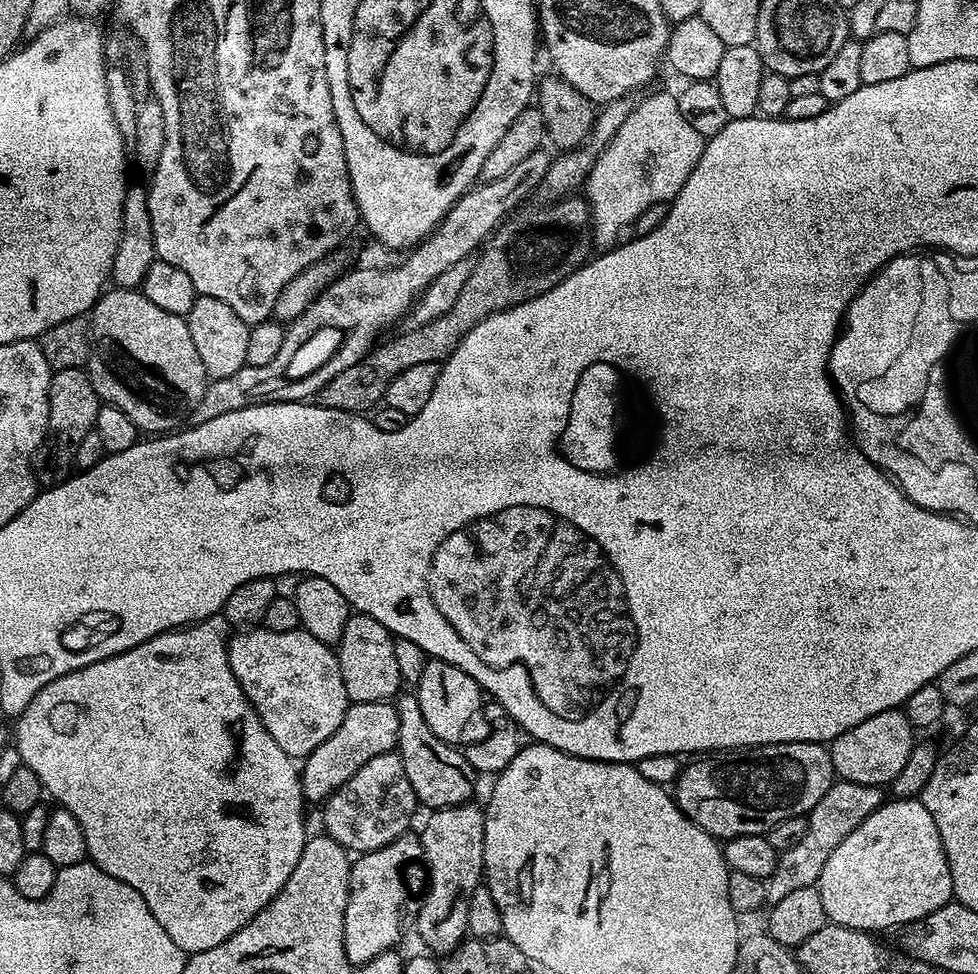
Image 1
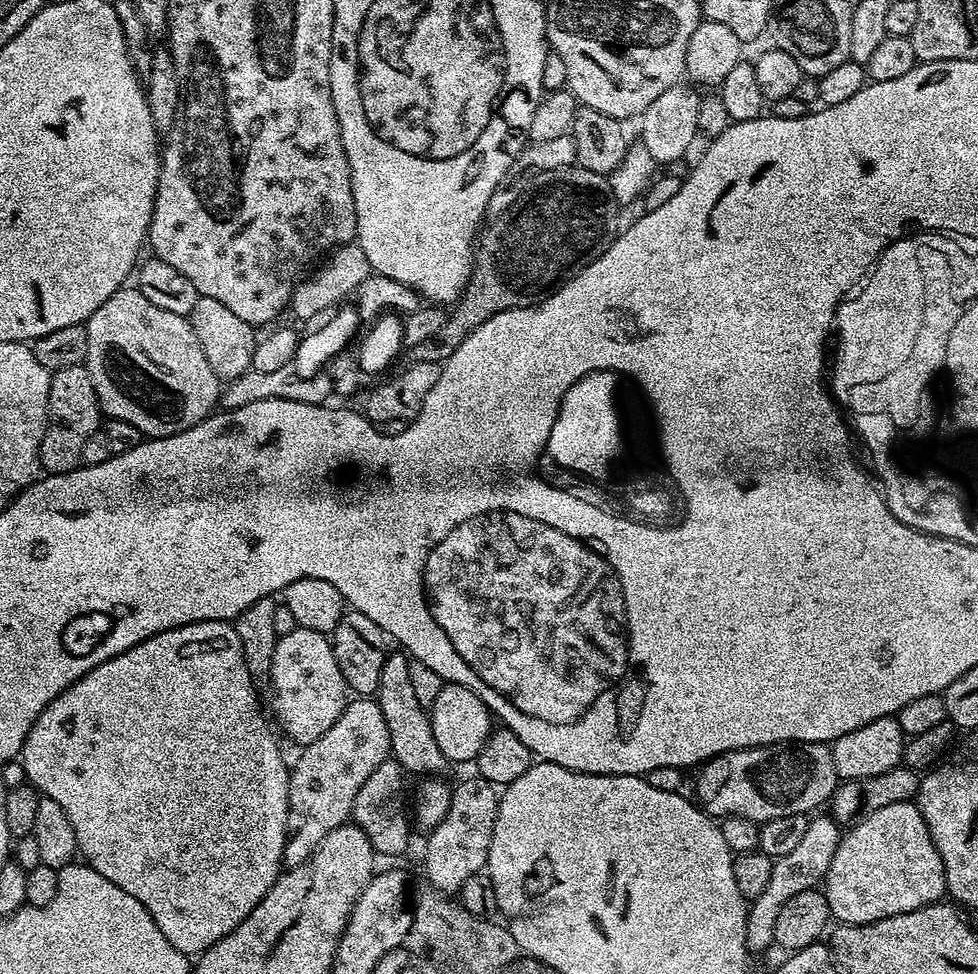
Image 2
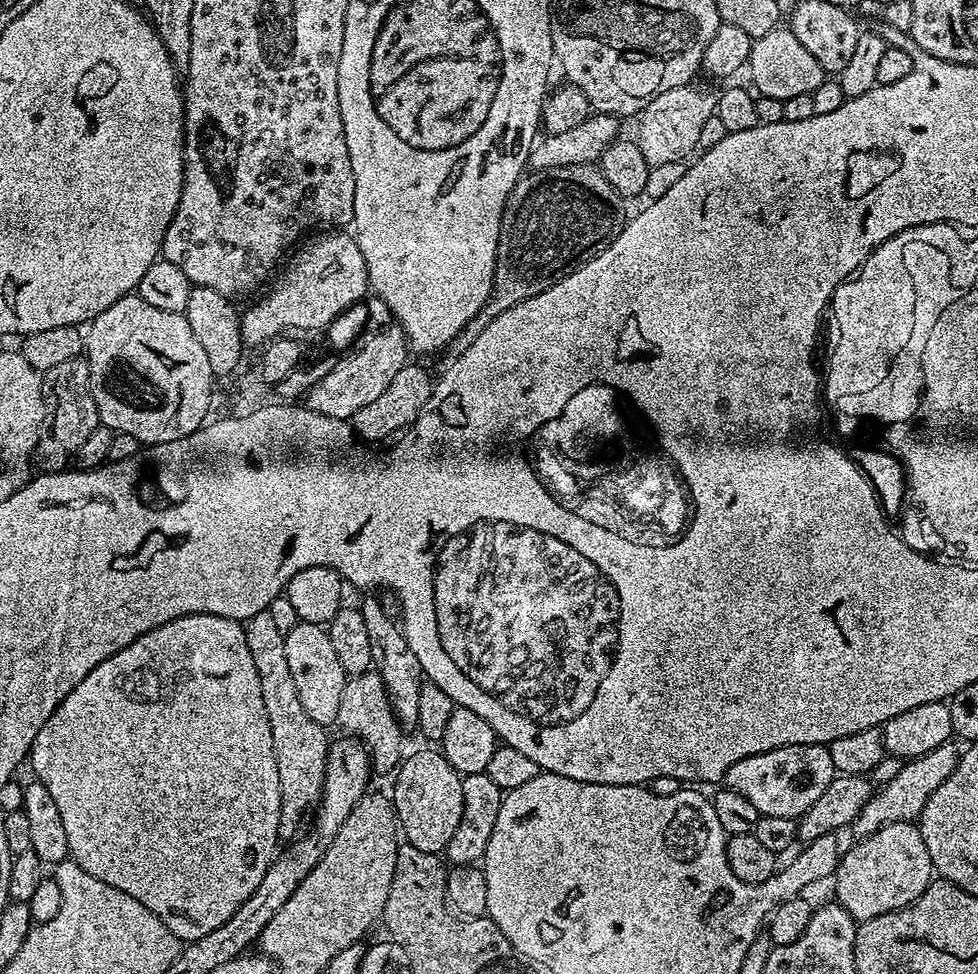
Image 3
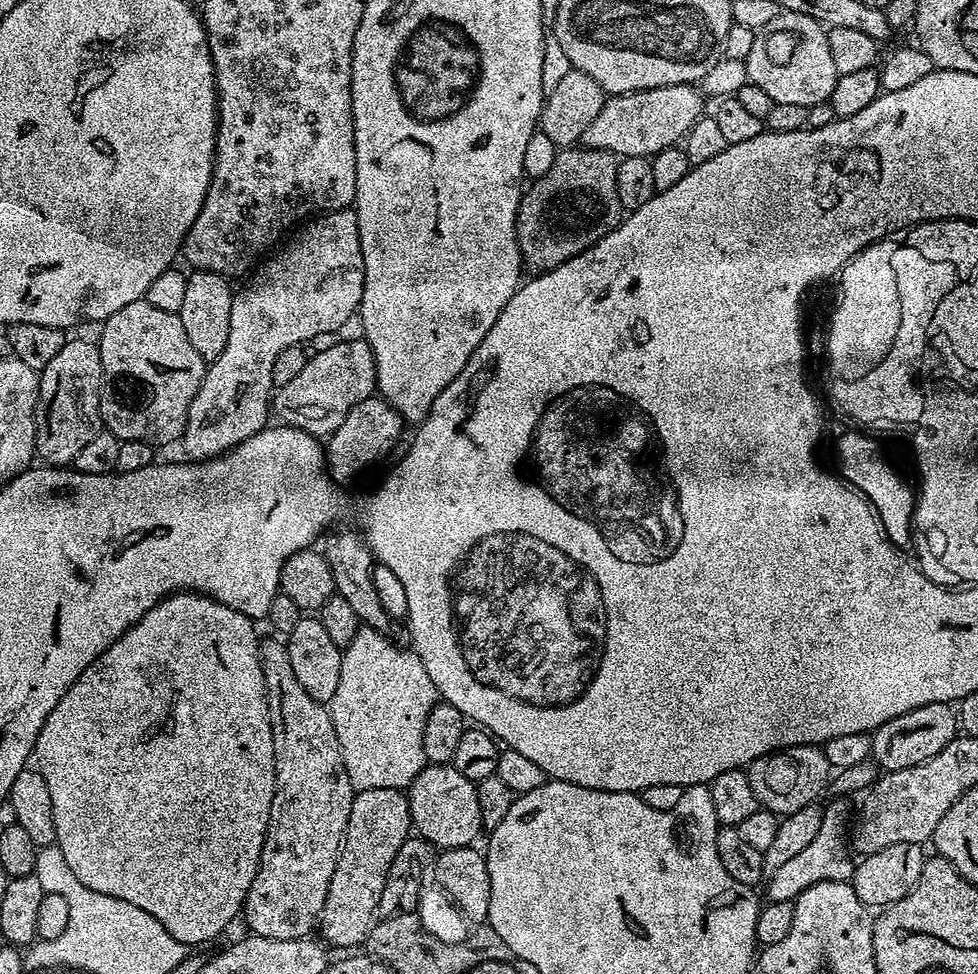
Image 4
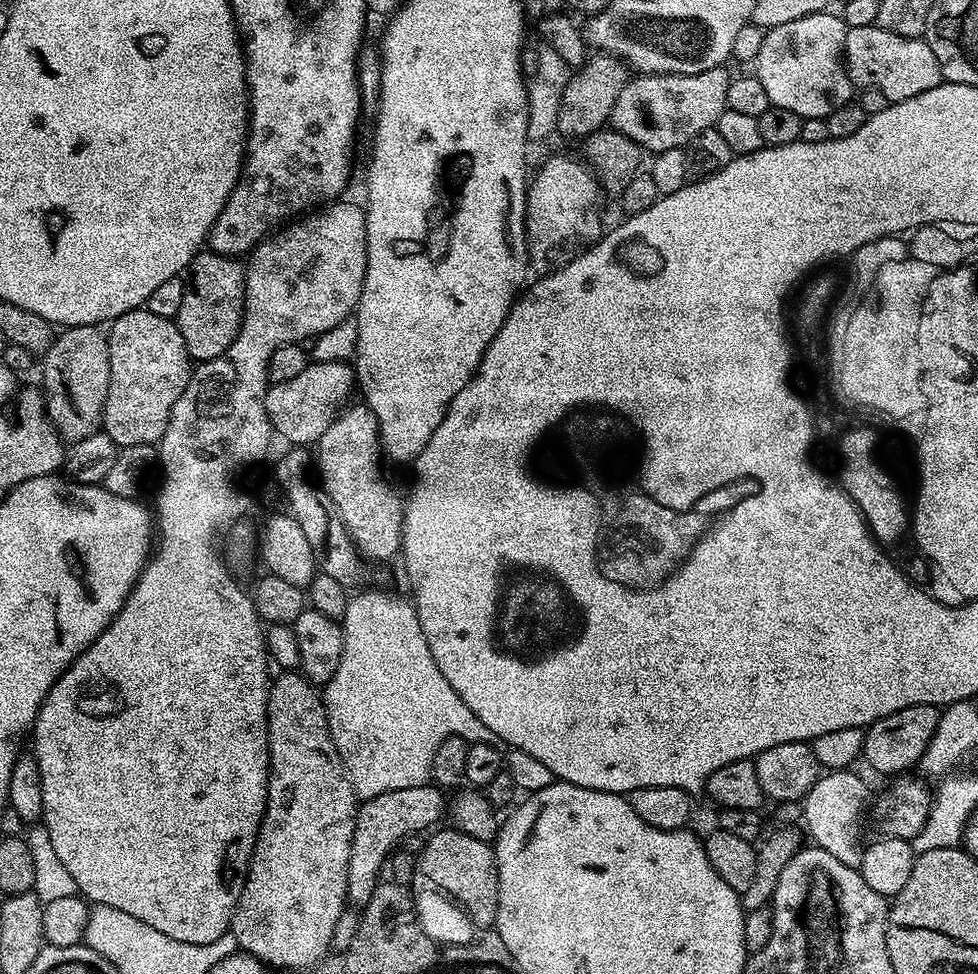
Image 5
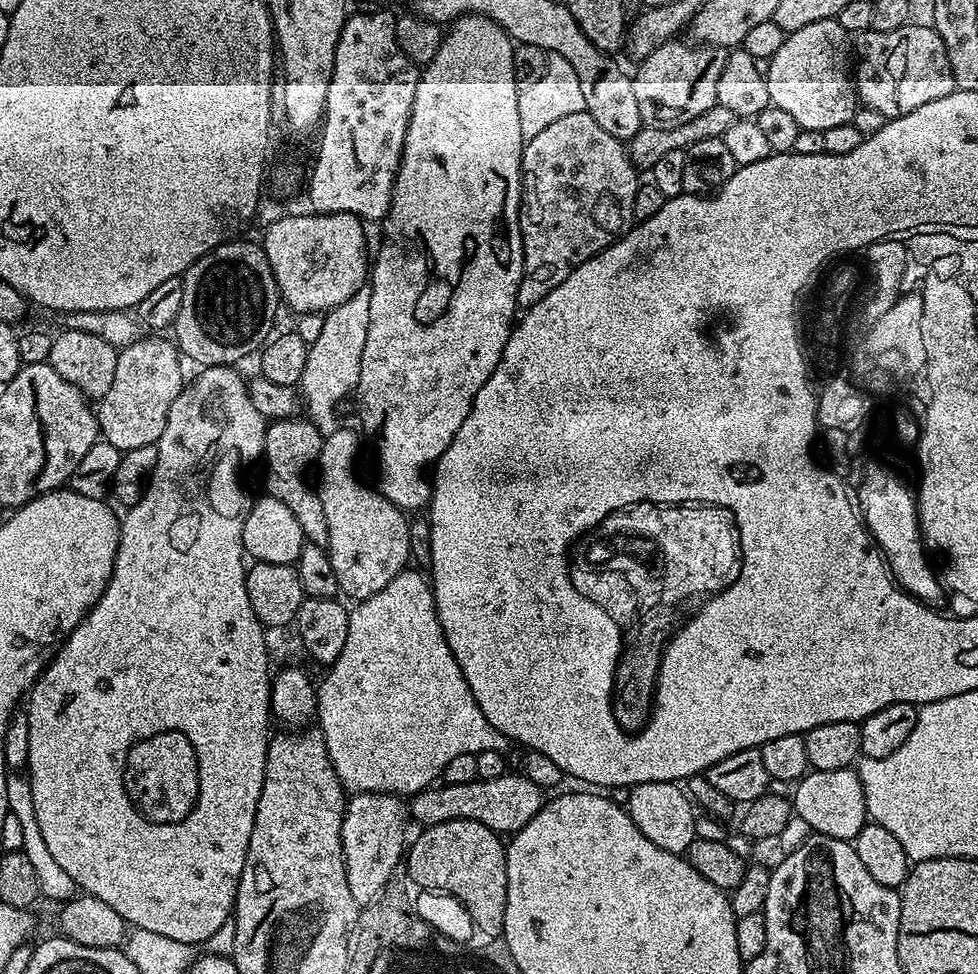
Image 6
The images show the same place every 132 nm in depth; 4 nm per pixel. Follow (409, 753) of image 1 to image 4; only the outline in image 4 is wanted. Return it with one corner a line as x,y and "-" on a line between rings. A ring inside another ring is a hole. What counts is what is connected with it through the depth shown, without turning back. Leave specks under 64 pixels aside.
340,528
329,531
322,540
322,551
330,566
330,574
334,574
335,595
346,598
346,603
354,609
354,614
367,627
378,630
389,640
404,646
409,643
410,633
403,623
395,624
380,592
376,589
376,576
372,573
374,557
367,540
359,531
352,528

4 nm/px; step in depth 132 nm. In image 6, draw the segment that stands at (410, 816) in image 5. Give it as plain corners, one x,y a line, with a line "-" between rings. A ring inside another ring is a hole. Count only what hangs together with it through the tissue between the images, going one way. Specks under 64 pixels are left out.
505,774
489,780
476,779
469,784
454,786
441,783
439,786
423,788
410,800
410,816
414,821
421,820
421,825
441,824
451,820
473,820
482,822
497,834
509,832
515,834
538,814
538,810
546,803
545,793
530,778
523,774

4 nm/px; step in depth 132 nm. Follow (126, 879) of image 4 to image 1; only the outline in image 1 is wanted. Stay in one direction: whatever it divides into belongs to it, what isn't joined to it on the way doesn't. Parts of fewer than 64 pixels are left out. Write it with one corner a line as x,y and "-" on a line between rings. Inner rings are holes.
220,614
201,620
191,626
185,626
179,630
158,634
154,638
150,638
122,654
99,660
90,666
79,668
70,674
54,678
54,682
42,686
42,690
38,690
38,694
34,694
30,706
26,706
24,713
15,721
16,732
14,728
14,747
16,747
20,755
21,765
34,770
34,774
38,774
38,778
42,782
45,793
49,797
53,796
57,800
55,803
59,807
65,808
71,814
74,814
74,818
82,826
82,832
85,835
86,850
88,851
87,859
91,863
96,864
106,874
118,878
118,882
126,882
126,886
134,886
134,890
138,890
138,894
142,894
146,906
150,906
150,914
154,914
154,918
158,918
158,923
162,925
162,930
166,930
166,934
170,934
170,938
174,938
174,946
178,946
185,954
211,950
213,946
218,946
218,942
226,942
226,938
230,938
230,934
242,930
242,926
246,926
246,922
250,922
250,918
254,918
254,914
258,914
258,910
265,908
280,893
282,886
286,886
290,874
294,874
294,866
298,866
298,862
302,858
304,842
310,836
310,832
304,829
304,807
306,807
306,801
304,798
304,787
300,781
301,769
298,767
297,761
293,757
286,755
282,750
282,746
278,746
278,742
274,742
274,738
270,738
270,730
266,730
262,718
258,718
254,706
246,698
238,678
234,678
234,670
228,665
229,639
230,625
223,615

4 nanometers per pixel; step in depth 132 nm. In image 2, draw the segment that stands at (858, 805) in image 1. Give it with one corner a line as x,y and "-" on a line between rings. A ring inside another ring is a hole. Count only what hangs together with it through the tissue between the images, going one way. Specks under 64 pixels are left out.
815,815
809,819
804,837
798,842
797,849
782,858
773,861
770,874
770,883
766,890
759,895
758,899
751,901
748,909
746,924
746,942
751,955
764,951
769,945
775,943
773,938
775,919
778,911
785,905
786,901
794,898
809,888
816,888
829,870
830,862
840,845
842,835
841,827
829,815

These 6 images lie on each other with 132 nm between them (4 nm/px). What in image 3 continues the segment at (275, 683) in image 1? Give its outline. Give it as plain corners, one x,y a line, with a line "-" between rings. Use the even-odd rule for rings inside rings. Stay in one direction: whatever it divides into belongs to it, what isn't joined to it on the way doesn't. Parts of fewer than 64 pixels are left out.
299,623
294,630
284,633
286,646
286,666
290,666
290,674
294,678
294,687
298,689
298,698
306,714
314,718
314,722
325,726
336,724
338,706
342,702
342,690
346,683
346,674
338,663
334,645
330,643
327,627
319,624

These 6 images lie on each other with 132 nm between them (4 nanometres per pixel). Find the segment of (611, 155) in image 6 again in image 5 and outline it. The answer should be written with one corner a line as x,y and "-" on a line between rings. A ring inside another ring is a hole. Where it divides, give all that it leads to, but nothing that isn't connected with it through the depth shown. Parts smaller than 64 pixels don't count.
552,156
533,176
531,173
524,198
524,234
528,241
528,263
537,277
557,272
600,239
600,192
602,185
595,171
580,158

